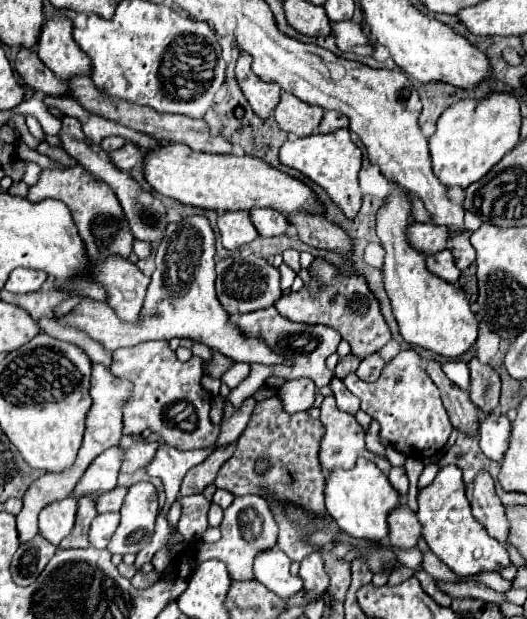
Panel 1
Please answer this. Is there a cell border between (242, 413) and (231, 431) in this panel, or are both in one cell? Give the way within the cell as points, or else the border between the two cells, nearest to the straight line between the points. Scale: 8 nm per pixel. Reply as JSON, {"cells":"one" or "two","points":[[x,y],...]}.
{"cells":"one","points":[[239,422]]}

